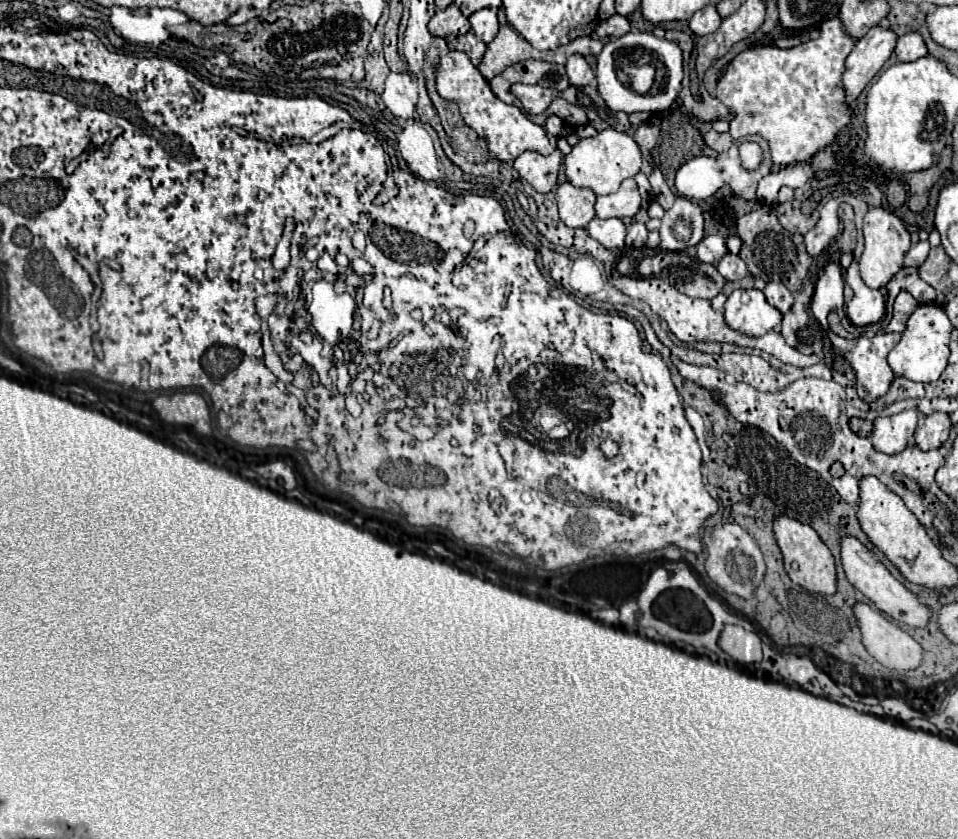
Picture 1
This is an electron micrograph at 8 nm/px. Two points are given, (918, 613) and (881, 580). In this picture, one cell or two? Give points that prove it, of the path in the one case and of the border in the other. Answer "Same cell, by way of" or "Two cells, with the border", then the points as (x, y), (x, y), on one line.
Same cell, by way of (890, 599)

